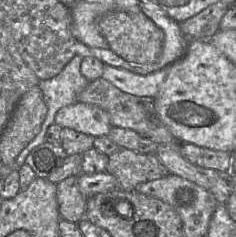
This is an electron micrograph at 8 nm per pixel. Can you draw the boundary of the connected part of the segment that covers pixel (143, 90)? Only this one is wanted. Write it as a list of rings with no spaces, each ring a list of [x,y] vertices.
[[[104,65],[102,77],[123,92],[140,96],[156,97],[165,81],[167,69],[163,68],[147,75]]]

